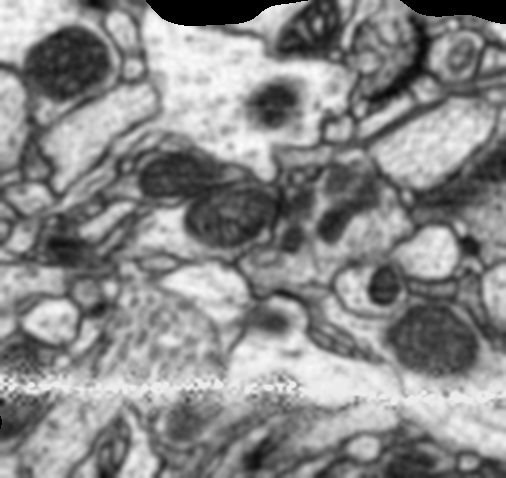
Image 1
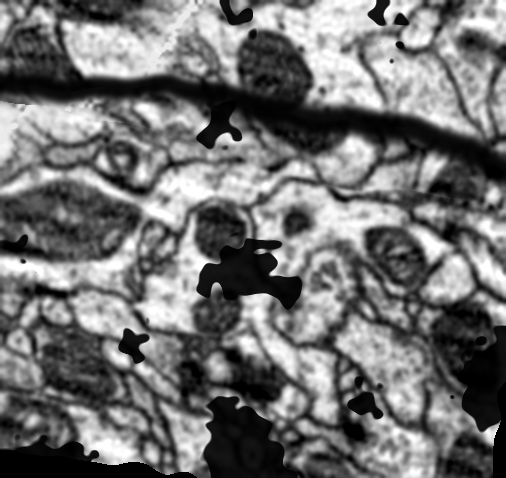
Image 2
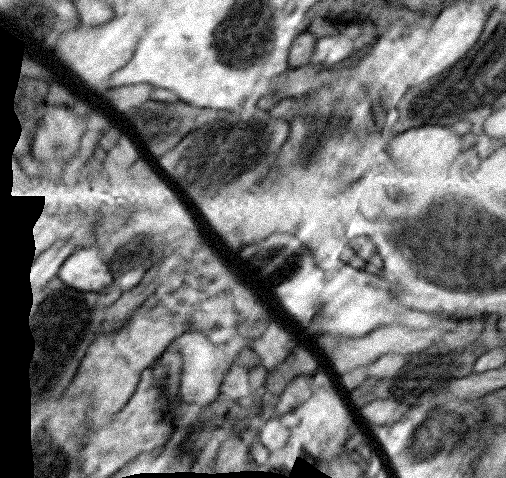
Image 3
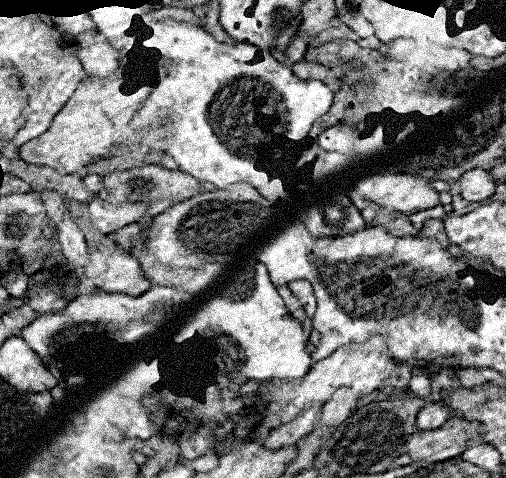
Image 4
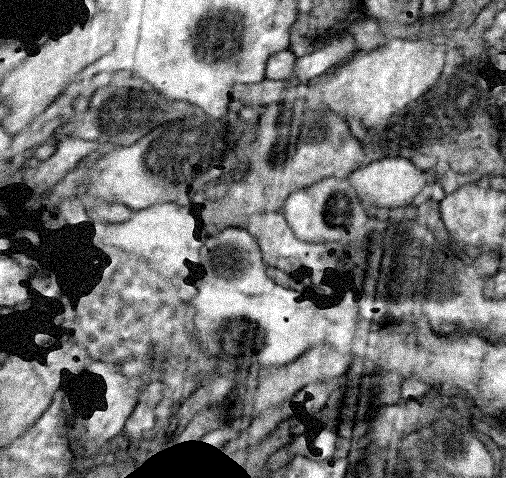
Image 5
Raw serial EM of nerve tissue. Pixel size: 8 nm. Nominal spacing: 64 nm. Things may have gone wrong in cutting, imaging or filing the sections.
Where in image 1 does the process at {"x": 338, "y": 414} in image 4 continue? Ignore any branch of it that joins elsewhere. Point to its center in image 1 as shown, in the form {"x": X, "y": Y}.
{"x": 366, "y": 448}

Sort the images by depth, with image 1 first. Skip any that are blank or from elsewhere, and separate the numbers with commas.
1, 5, 3, 2, 4

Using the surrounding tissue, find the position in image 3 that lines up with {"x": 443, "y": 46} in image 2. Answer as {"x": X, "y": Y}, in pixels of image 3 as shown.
{"x": 62, "y": 20}

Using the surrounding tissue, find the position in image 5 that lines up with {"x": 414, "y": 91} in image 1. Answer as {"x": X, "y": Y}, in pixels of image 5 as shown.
{"x": 356, "y": 33}

